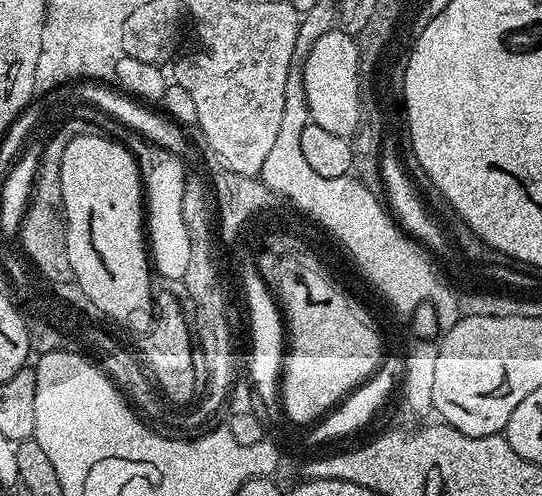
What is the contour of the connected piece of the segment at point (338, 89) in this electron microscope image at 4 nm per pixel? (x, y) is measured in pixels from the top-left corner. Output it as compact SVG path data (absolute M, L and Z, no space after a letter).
M333 30L323 33L323 37L319 37L307 53L301 72L310 120L327 129L327 133L351 136L359 121L360 105L363 102L363 81L359 77L357 50L353 48L353 43L349 43L345 35Z

